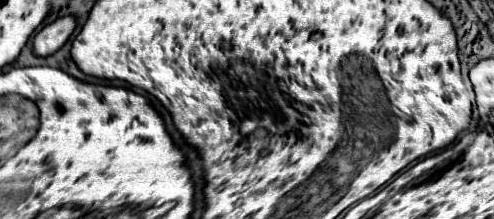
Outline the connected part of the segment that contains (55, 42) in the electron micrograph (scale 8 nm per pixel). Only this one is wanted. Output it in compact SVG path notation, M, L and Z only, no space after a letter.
M63 16L51 24L47 24L37 36L33 38L33 52L37 56L49 56L57 52L73 34L77 28L77 18L75 16Z

